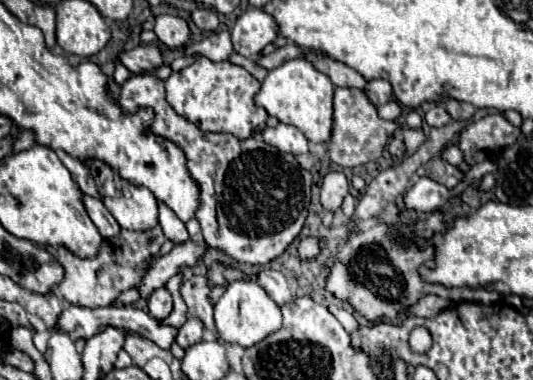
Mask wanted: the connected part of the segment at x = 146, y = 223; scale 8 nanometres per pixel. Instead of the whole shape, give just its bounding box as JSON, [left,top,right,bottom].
[87,161,159,231]

